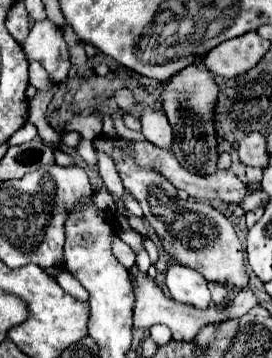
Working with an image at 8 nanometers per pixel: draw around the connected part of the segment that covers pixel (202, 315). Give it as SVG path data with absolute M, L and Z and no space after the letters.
M134 265L130 269L130 273L136 275L136 287L134 287L134 295L136 295L136 307L134 307L134 327L136 329L148 329L156 323L164 323L172 329L172 335L174 339L180 339L180 341L194 341L196 333L206 327L206 325L218 325L218 323L224 323L230 319L228 311L222 307L222 305L210 305L208 309L196 309L192 305L184 305L184 303L176 303L172 299L168 299L162 289L142 271L138 271L138 267Z

